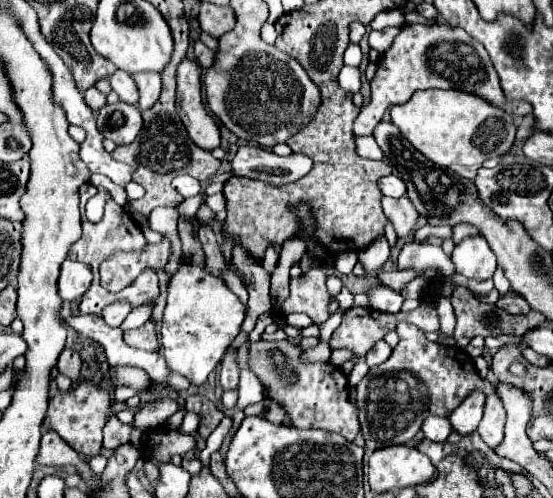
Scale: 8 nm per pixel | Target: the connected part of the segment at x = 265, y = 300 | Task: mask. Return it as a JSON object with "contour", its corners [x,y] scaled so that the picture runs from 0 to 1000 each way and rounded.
{"contour":[[[436,494],[421,498],[421,526],[425,542],[439,554],[443,578],[450,586],[450,606],[447,606],[447,635],[439,647],[439,667],[454,667],[465,639],[479,627],[490,622],[490,590],[486,590],[486,546],[461,526],[458,518],[450,518],[450,510],[443,502],[436,502]]]}

